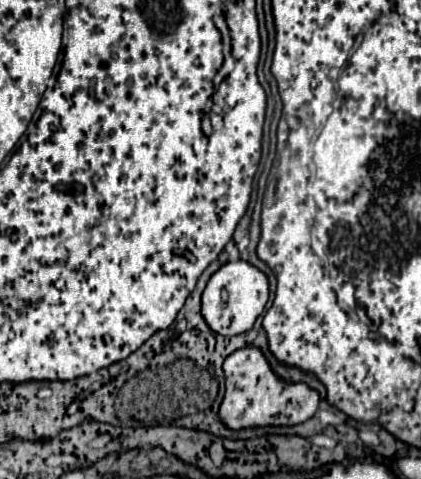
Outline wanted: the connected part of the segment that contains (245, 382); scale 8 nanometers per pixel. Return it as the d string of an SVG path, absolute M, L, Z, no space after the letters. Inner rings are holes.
M244 346L232 352L224 360L224 376L226 376L226 396L220 406L220 418L232 430L268 424L274 426L300 424L312 418L314 412L318 410L320 394L304 382L290 384L278 378L258 346Z

